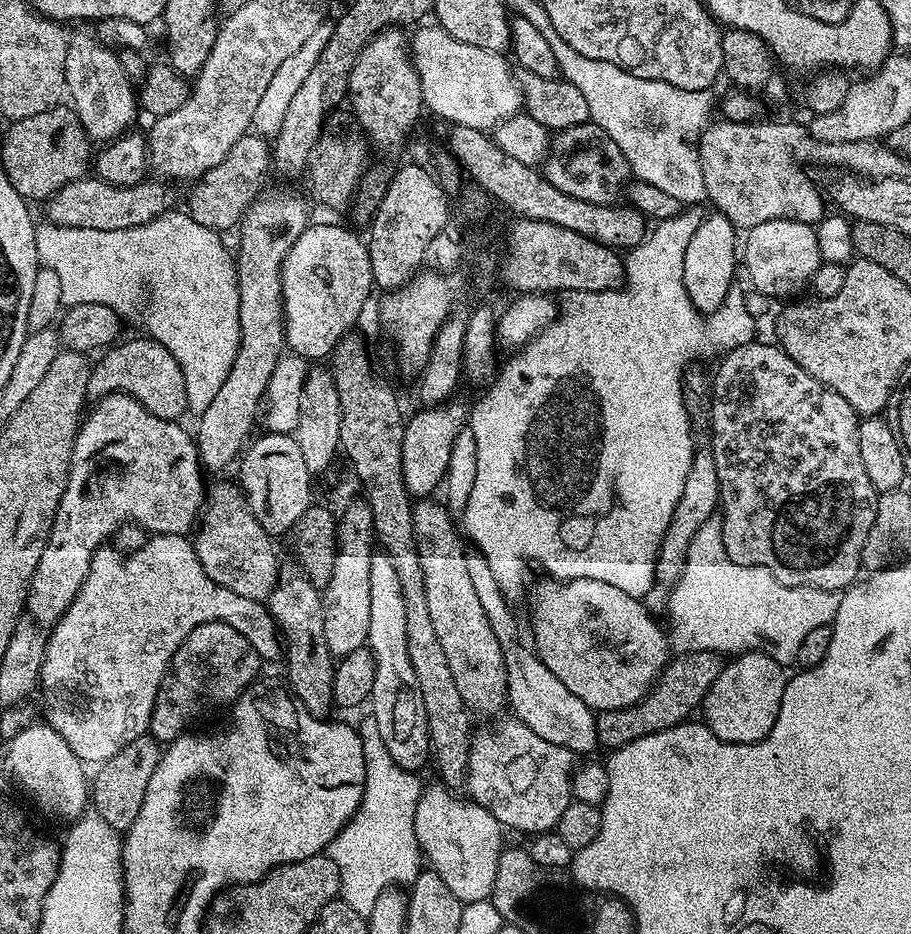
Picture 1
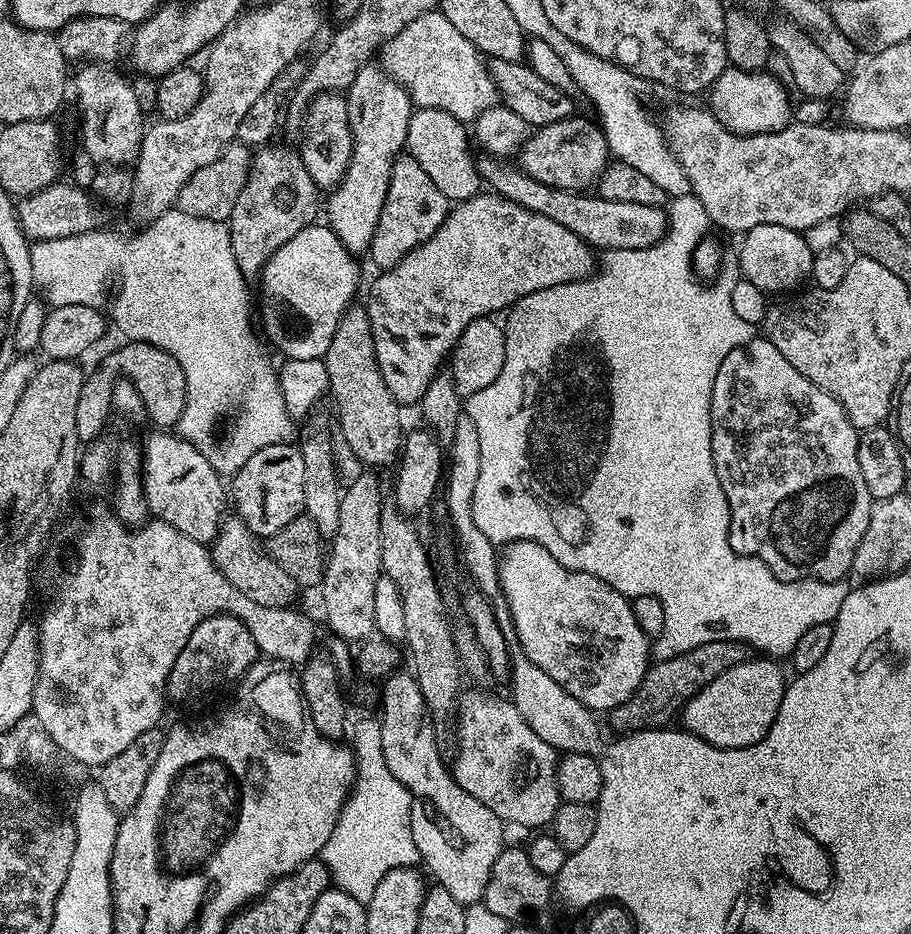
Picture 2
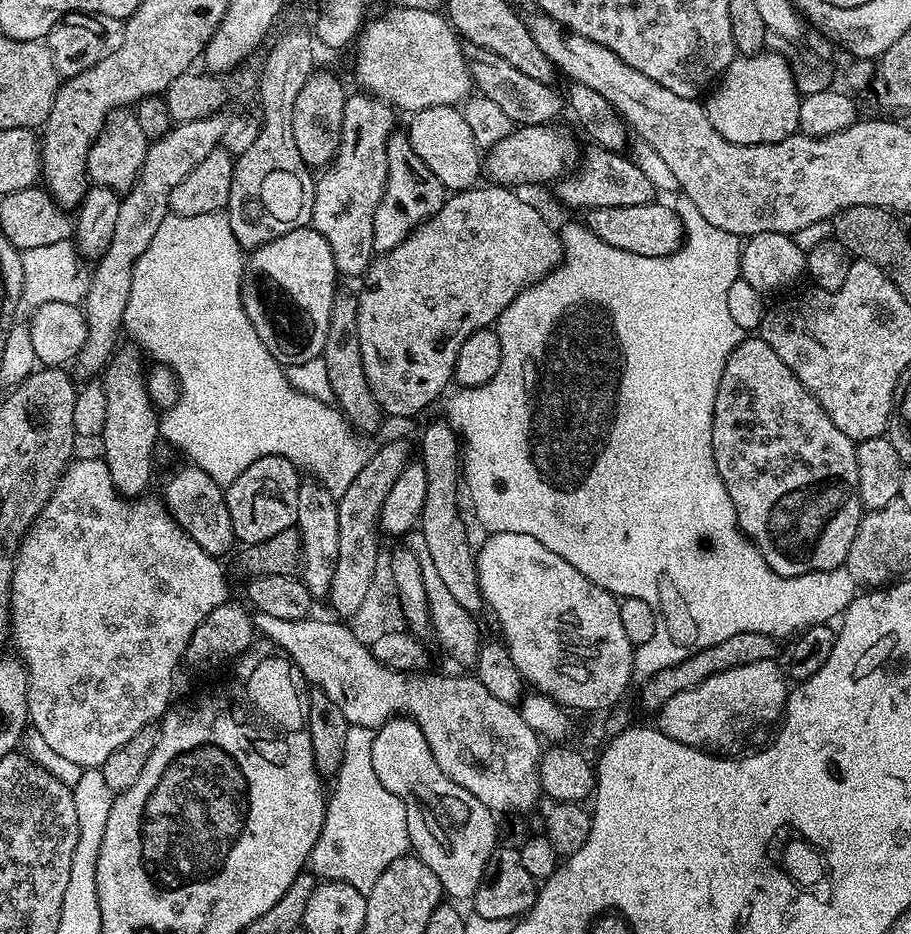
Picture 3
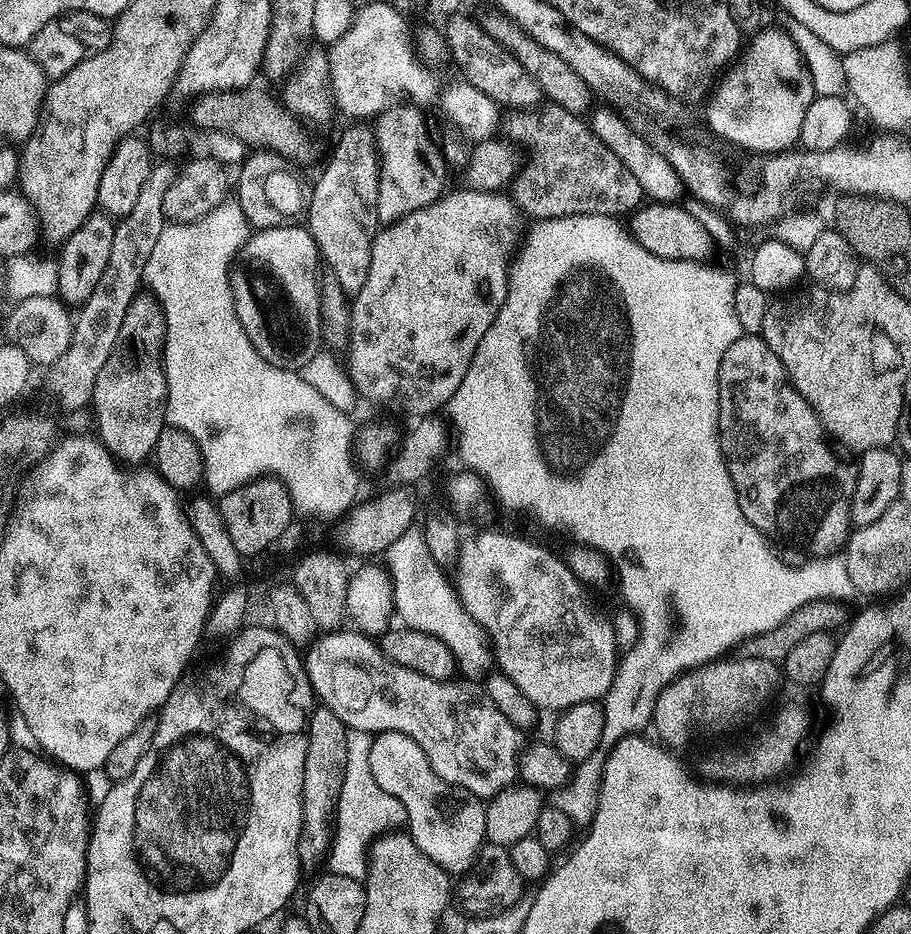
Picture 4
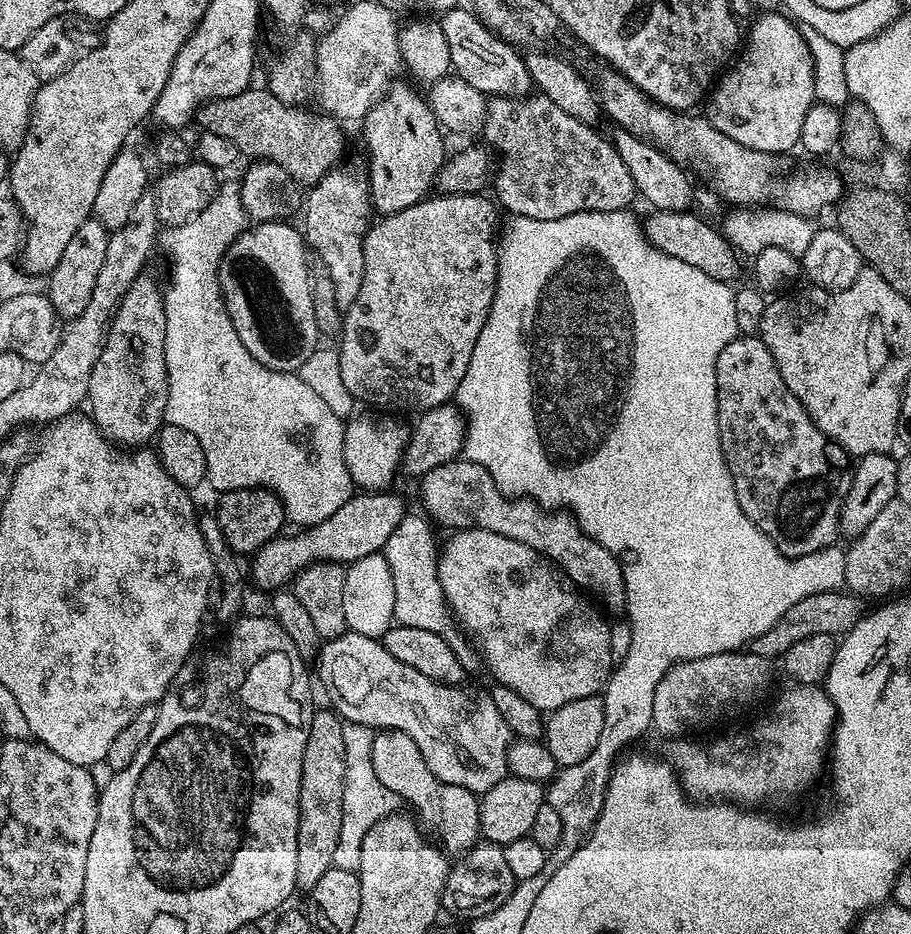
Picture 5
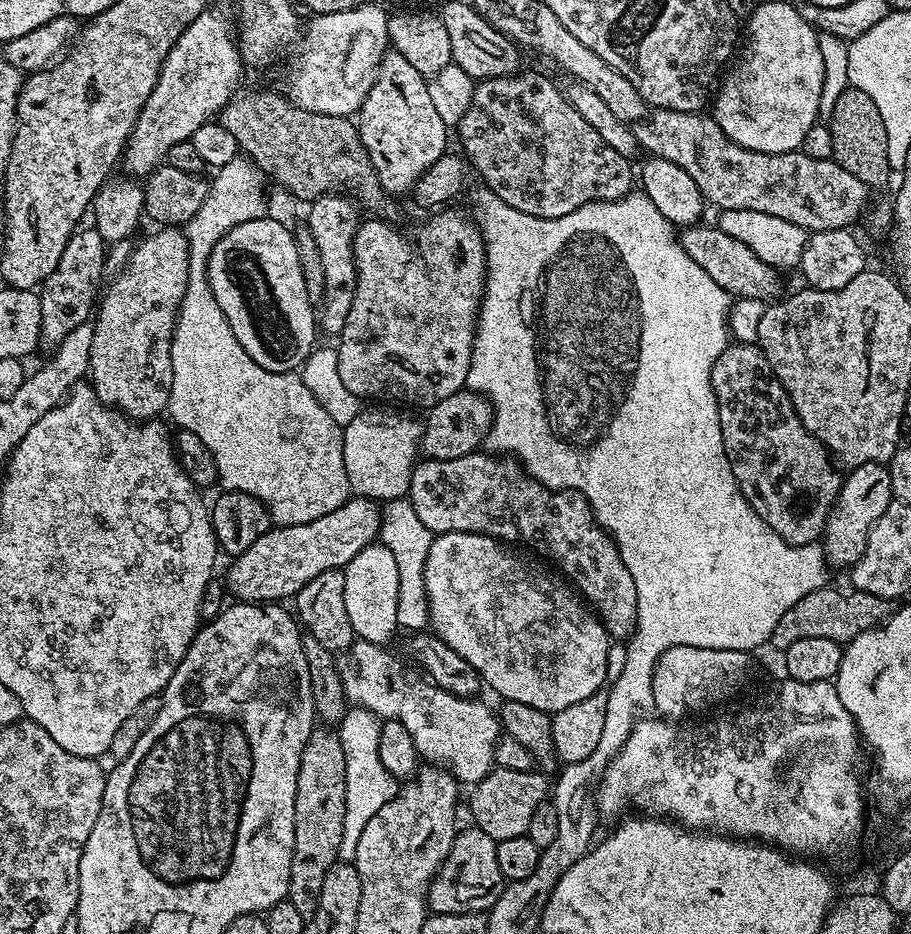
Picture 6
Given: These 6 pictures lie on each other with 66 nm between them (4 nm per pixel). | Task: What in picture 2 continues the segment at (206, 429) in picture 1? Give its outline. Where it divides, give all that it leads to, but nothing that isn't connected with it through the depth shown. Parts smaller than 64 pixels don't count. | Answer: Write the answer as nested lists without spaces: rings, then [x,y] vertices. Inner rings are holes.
[[[260,146],[252,157],[252,168],[248,172],[246,186],[234,202],[234,210],[227,218],[228,233],[234,250],[234,262],[242,270],[245,280],[252,282],[259,277],[268,259],[298,230],[308,227],[317,219],[316,195],[318,189],[314,178],[306,171],[299,151],[292,148]]]

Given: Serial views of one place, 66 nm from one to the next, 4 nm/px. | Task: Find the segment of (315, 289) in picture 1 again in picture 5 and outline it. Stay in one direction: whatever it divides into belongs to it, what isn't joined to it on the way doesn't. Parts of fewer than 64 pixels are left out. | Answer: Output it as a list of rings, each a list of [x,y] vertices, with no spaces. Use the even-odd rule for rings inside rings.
[[[269,220],[245,227],[239,238],[224,252],[224,261],[220,263],[220,293],[224,296],[230,322],[234,322],[238,338],[242,338],[242,346],[250,350],[252,357],[270,370],[299,373],[302,362],[306,362],[318,346],[314,301],[310,299],[310,252],[301,229],[284,223]]]

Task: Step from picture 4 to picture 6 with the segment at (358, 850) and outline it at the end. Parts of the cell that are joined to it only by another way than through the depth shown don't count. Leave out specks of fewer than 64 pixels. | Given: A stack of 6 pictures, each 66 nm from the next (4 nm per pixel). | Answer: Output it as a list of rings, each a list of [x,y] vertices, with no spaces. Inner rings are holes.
[[[349,707],[348,713],[340,720],[338,731],[342,742],[342,754],[346,754],[346,818],[342,826],[342,842],[339,859],[344,862],[355,861],[358,838],[366,830],[366,822],[395,798],[398,791],[397,777],[391,776],[378,758],[378,738],[380,737],[379,716],[367,712],[365,708]]]

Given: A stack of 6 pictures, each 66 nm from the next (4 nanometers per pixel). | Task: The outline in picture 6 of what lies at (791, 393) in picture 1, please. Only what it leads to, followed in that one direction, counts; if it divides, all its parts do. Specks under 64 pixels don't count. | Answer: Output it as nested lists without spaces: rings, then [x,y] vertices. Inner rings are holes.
[[[729,343],[728,347],[722,350],[722,354],[718,354],[718,358],[712,367],[712,389],[714,390],[714,398],[716,399],[718,414],[720,415],[720,429],[722,430],[722,438],[724,439],[724,449],[728,455],[728,461],[732,467],[736,484],[740,487],[740,493],[748,499],[748,505],[750,505],[787,543],[798,545],[819,541],[824,530],[826,518],[830,514],[830,510],[834,506],[834,502],[840,493],[842,476],[841,473],[836,473],[837,465],[830,459],[828,449],[821,444],[819,438],[806,430],[806,426],[798,418],[798,414],[794,410],[794,406],[788,397],[788,392],[782,386],[782,382],[779,378],[774,374],[770,362],[766,358],[766,354],[762,354],[762,350],[755,343]]]

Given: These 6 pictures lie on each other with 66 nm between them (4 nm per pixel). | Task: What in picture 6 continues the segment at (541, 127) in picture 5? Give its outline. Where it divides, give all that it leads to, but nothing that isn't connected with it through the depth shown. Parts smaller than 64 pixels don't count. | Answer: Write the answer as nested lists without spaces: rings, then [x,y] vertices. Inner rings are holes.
[[[521,71],[515,76],[490,78],[479,81],[473,87],[472,101],[462,114],[458,125],[460,144],[463,155],[467,158],[474,172],[484,179],[484,184],[491,195],[502,198],[506,206],[522,210],[538,218],[562,218],[574,210],[595,205],[601,200],[622,200],[629,195],[632,184],[634,188],[634,168],[631,168],[629,157],[618,154],[570,106],[563,91],[552,80],[539,76],[536,72]]]

